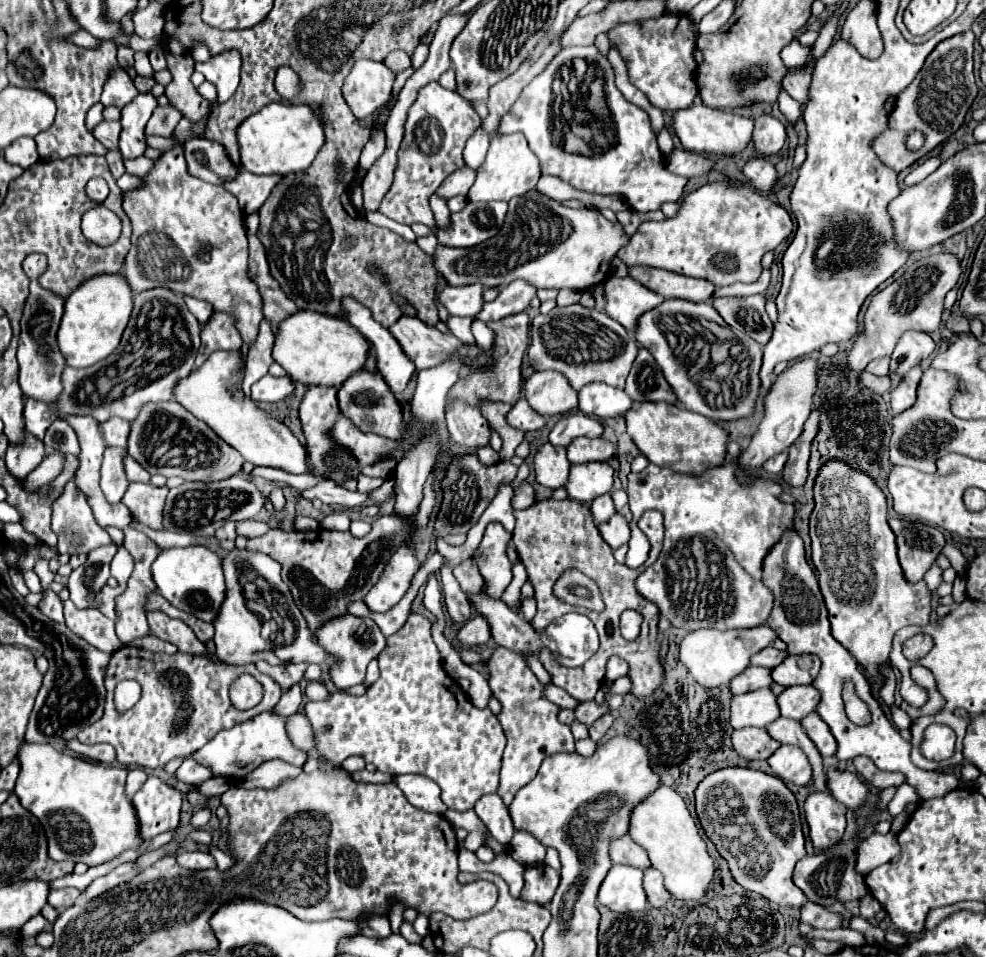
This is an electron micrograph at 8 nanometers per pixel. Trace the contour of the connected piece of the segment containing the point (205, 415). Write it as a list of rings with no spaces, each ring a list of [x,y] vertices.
[[[214,352],[210,358],[174,386],[174,400],[180,402],[198,420],[206,422],[224,442],[236,448],[244,460],[254,466],[270,466],[290,474],[306,474],[312,470],[304,446],[294,434],[268,412],[260,410],[252,400],[242,400],[234,394],[234,384],[240,372],[240,352]]]

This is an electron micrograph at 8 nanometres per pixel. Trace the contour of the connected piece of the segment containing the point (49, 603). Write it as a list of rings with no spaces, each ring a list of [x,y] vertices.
[[[46,590],[46,592],[44,592],[44,598],[42,598],[42,602],[38,604],[38,608],[40,608],[46,616],[50,616],[52,620],[56,620],[56,622],[62,622],[62,620],[64,620],[64,616],[62,616],[62,600],[60,600],[58,594],[54,594],[52,590]]]

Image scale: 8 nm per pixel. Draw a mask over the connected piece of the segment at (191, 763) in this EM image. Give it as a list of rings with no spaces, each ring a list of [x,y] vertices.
[[[192,756],[186,758],[186,760],[182,762],[182,766],[176,770],[176,778],[178,778],[180,782],[184,782],[184,784],[202,784],[202,782],[206,782],[208,778],[212,778],[210,774],[212,774],[210,768],[198,764]]]

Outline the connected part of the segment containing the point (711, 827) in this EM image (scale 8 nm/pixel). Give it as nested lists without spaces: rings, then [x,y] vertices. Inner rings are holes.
[[[722,768],[710,776],[706,776],[696,788],[696,812],[698,820],[706,832],[706,836],[714,842],[720,856],[728,862],[732,878],[746,890],[752,890],[774,904],[786,908],[802,908],[806,904],[804,892],[794,886],[792,870],[794,864],[806,854],[804,852],[804,836],[800,826],[800,814],[796,806],[794,794],[786,788],[786,784],[770,774],[748,770],[748,768]]]

